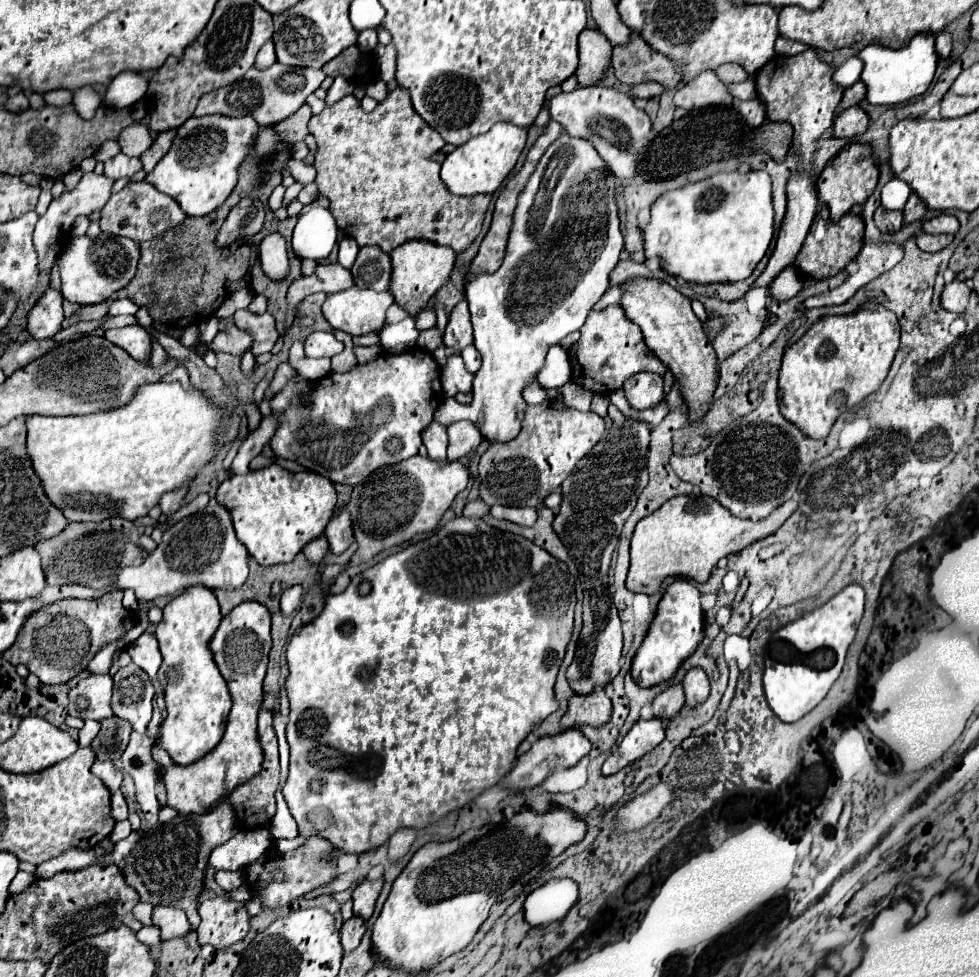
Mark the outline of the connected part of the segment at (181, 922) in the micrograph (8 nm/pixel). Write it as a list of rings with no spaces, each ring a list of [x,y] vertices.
[[[155,906],[151,920],[153,920],[153,926],[159,928],[161,940],[181,938],[189,932],[189,922],[185,912],[173,906]]]

